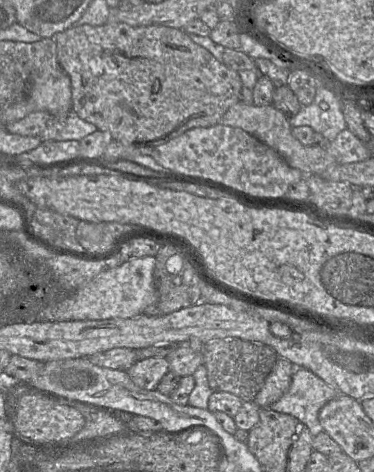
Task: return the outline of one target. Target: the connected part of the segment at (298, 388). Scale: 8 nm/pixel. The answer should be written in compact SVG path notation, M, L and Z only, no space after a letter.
M296 368L289 390L278 401L271 404L269 409L295 417L305 424L312 436L315 437L323 431L318 418L320 409L340 394L311 371L305 368Z

